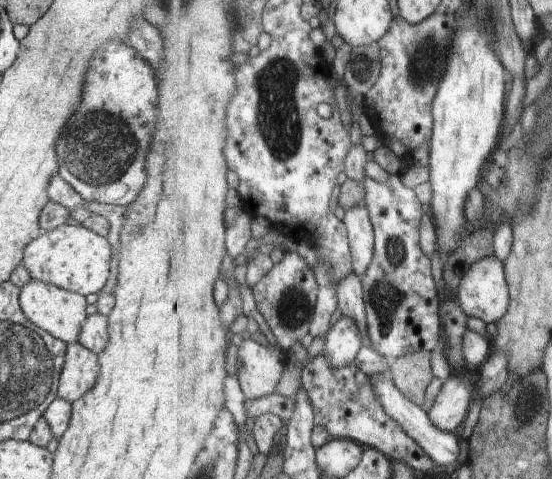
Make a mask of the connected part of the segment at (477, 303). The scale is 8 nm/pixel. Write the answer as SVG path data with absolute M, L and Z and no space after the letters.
M494 255L475 262L461 280L459 297L465 311L471 317L479 317L488 324L497 324L509 313L511 301L513 301L506 261Z

